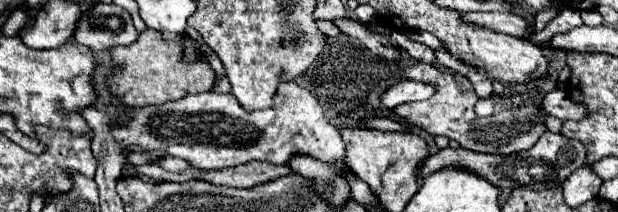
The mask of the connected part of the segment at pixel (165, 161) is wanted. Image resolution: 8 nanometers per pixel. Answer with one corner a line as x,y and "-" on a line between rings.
167,155
167,157
163,157
163,159
157,159
157,161
153,161
153,163
157,163
159,167
163,167
163,169
167,169
167,171
185,171
185,169
187,169
187,161
177,159
177,157
171,157
171,155

